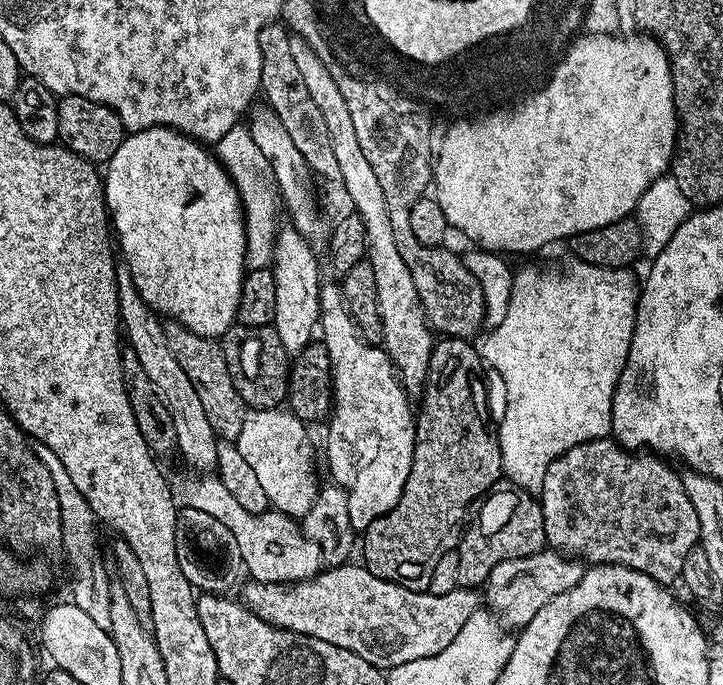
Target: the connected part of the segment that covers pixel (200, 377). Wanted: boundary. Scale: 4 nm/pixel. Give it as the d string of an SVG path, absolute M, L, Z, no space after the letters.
M175 322L165 323L164 333L166 346L170 346L170 354L174 354L178 366L186 370L186 375L189 376L194 390L198 393L198 399L202 402L202 410L206 410L206 419L217 437L235 442L238 434L242 434L246 405L238 390L234 390L234 382L230 378L230 370L226 370L226 358L219 343L211 336L194 334L194 330Z

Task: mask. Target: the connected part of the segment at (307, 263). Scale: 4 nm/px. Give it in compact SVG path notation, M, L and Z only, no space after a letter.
M292 226L281 227L276 233L276 248L272 252L270 265L274 274L275 305L271 327L275 328L282 346L289 354L295 354L313 343L312 331L320 323L320 264L312 253L309 237Z

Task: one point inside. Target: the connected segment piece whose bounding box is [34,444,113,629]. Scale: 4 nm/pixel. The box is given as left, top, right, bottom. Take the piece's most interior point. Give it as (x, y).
(91, 592)

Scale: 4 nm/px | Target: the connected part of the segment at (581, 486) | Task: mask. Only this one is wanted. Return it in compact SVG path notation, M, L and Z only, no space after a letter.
M612 438L582 442L554 458L538 494L547 547L579 558L588 566L617 564L638 570L665 586L672 586L675 580L677 583L684 570L686 554L699 545L700 527L698 512L686 495L681 473L676 473L668 464L671 463L659 455L647 450L629 450Z

